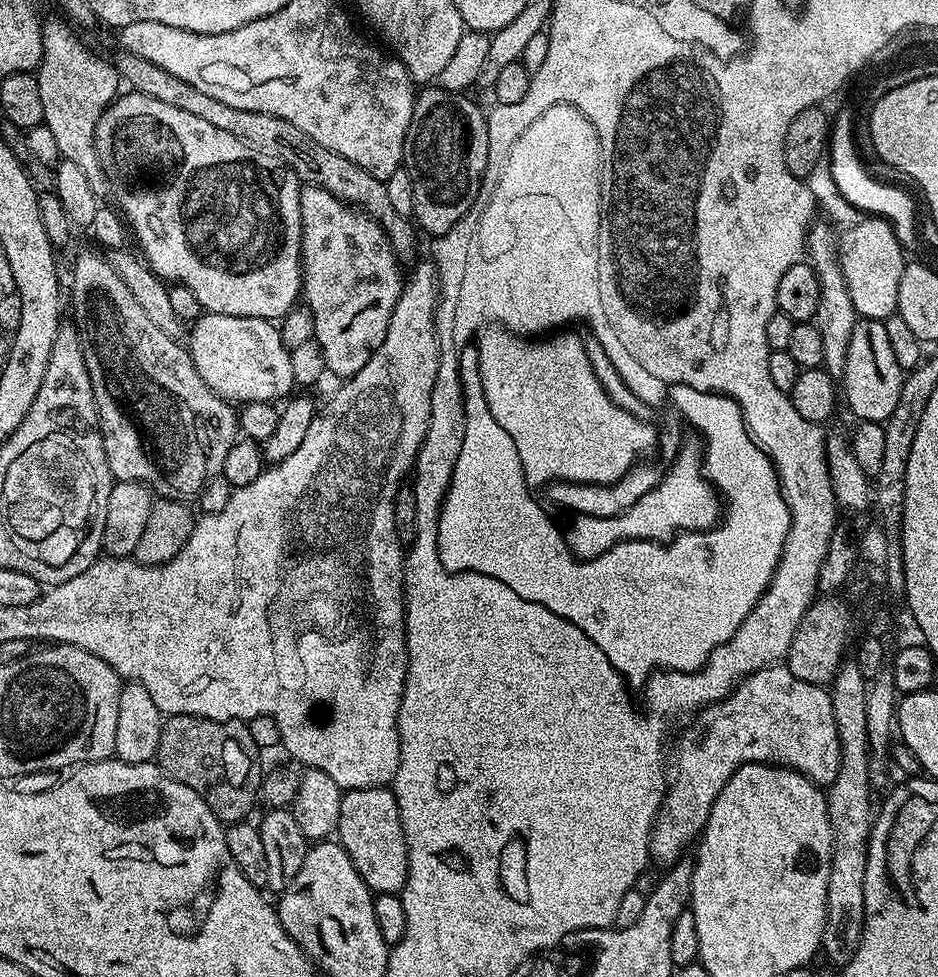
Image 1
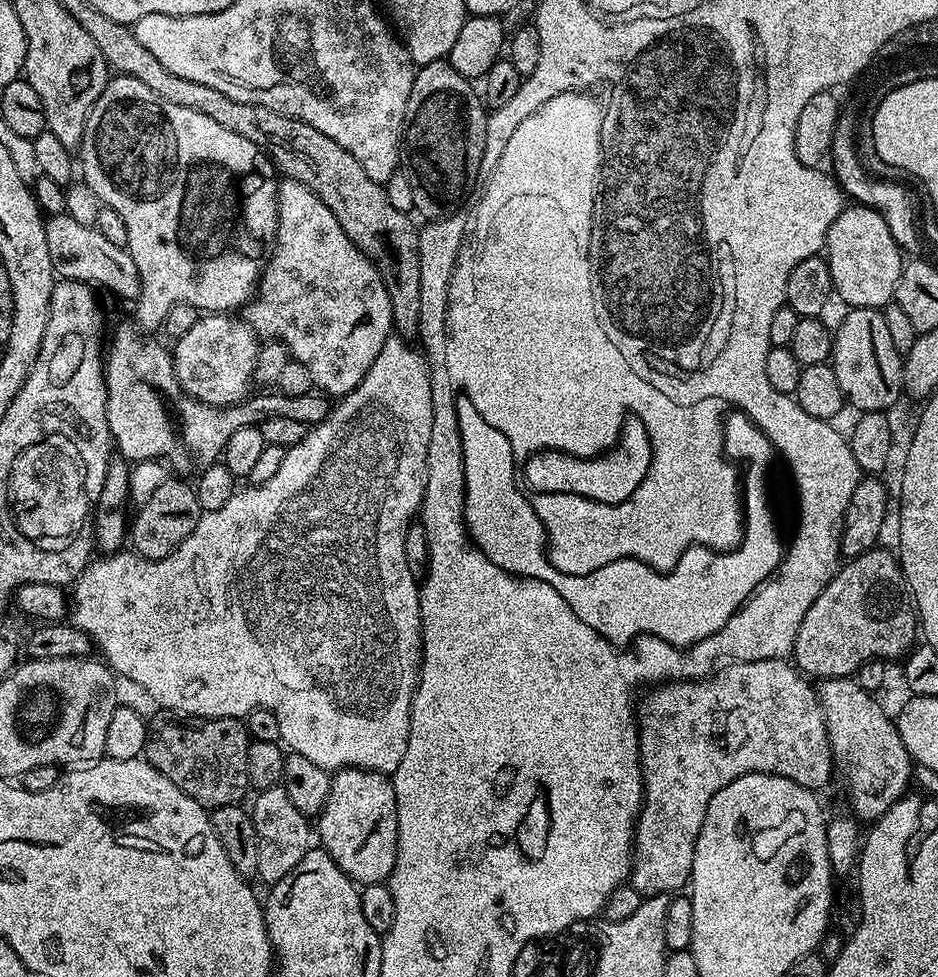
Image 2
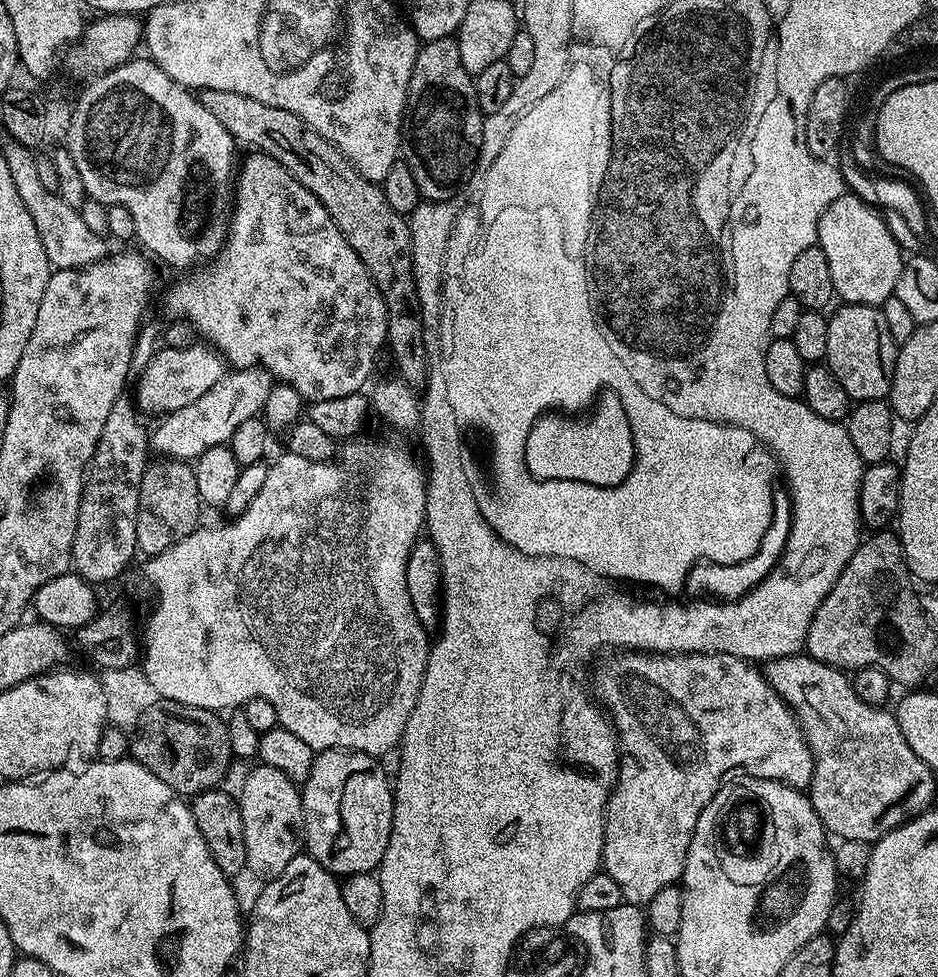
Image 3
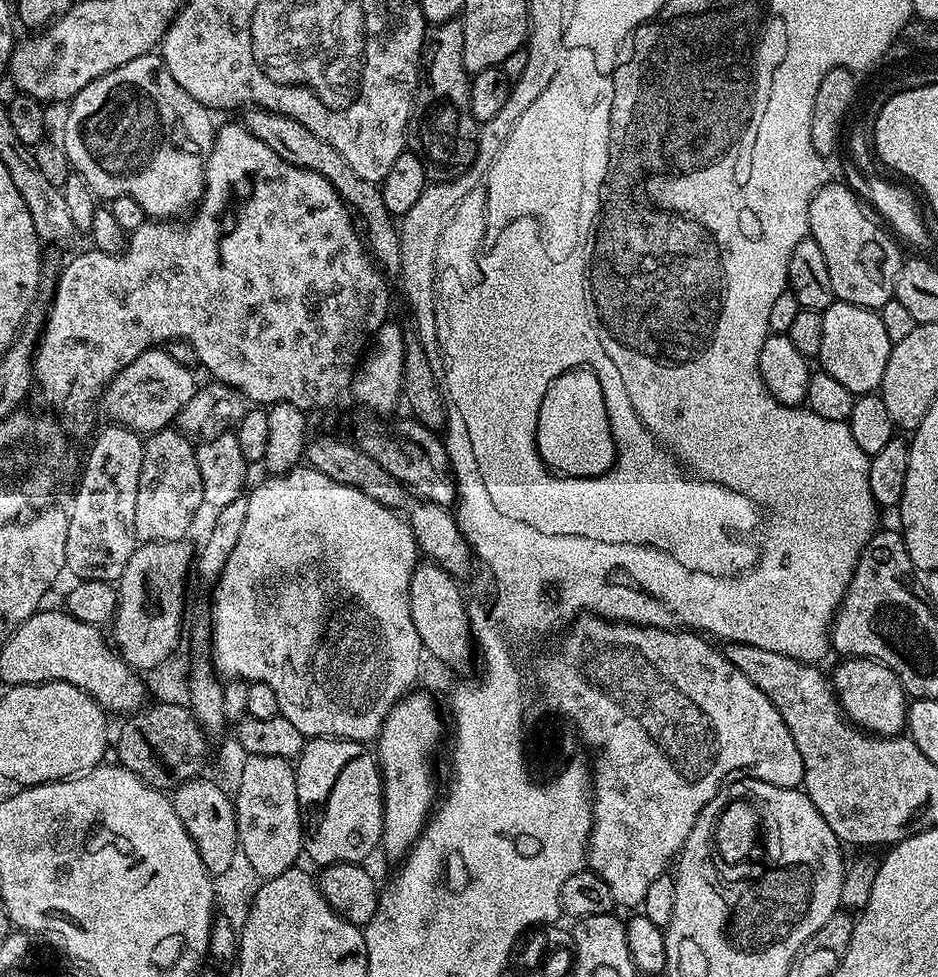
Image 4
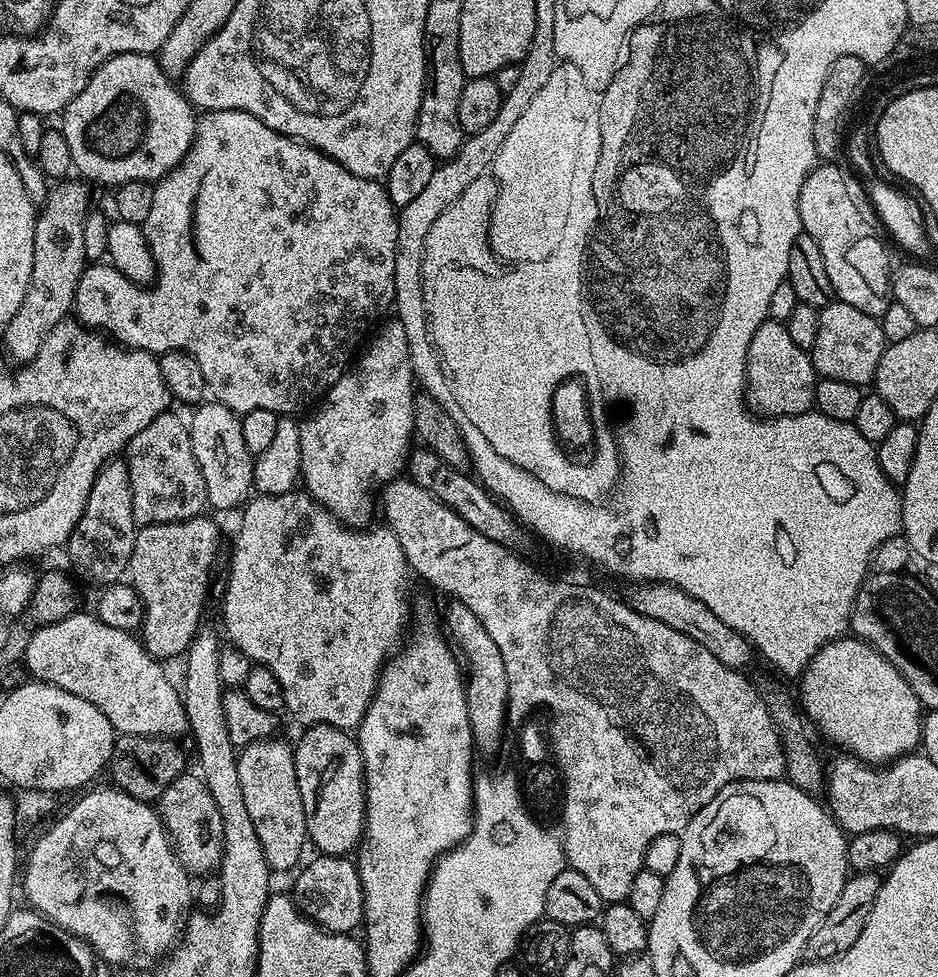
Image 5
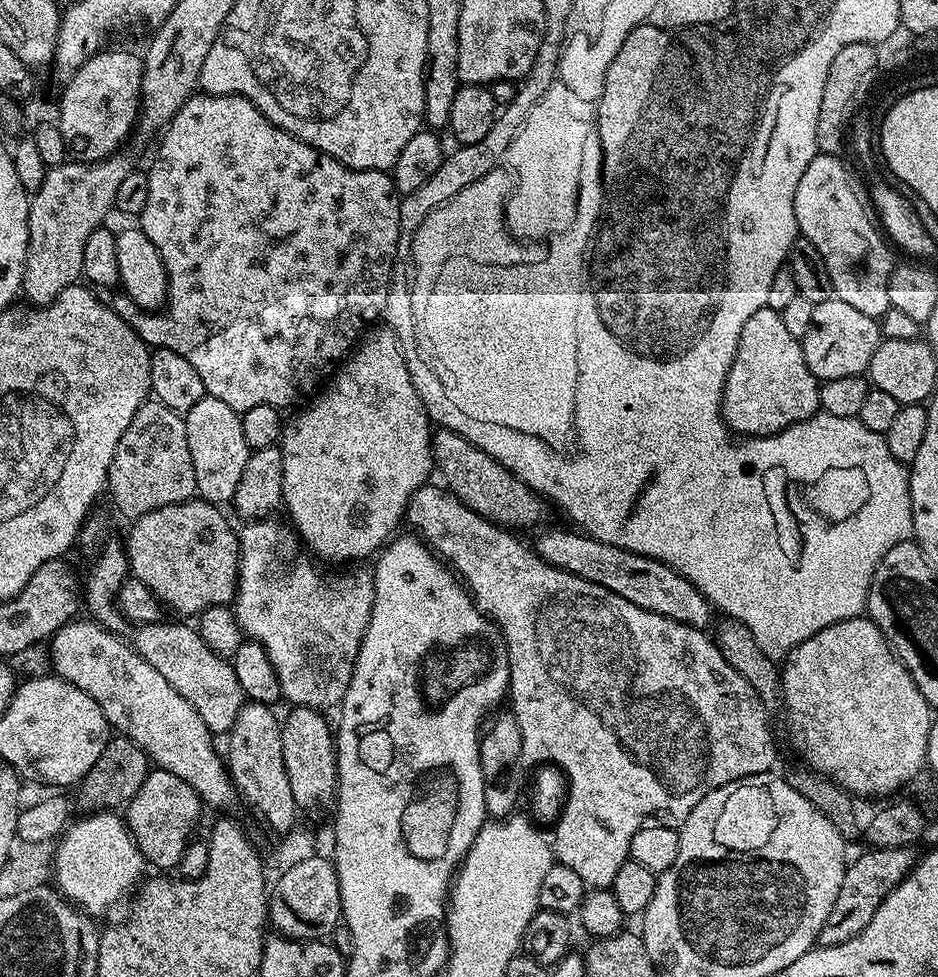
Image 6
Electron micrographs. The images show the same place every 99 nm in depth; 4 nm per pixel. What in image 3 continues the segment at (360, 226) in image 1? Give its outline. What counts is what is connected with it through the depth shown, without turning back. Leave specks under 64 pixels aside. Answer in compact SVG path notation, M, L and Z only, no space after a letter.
M258 151L248 155L252 156L246 157L245 160L243 157L242 167L234 180L234 203L228 225L228 238L224 241L224 251L203 270L197 271L197 276L193 280L182 280L174 285L164 300L164 308L169 312L169 317L187 320L233 369L263 368L273 381L288 384L306 402L342 398L346 394L360 392L363 384L372 376L372 367L376 364L376 351L385 347L388 338L386 306L382 302L382 294L376 288L376 283L370 278L358 254L354 254L346 238L342 238L338 226L334 226L334 218L330 218L326 206L322 206L322 202L318 202L318 198L314 198L314 194L310 194L310 190L306 190L306 186L297 182L274 158Z

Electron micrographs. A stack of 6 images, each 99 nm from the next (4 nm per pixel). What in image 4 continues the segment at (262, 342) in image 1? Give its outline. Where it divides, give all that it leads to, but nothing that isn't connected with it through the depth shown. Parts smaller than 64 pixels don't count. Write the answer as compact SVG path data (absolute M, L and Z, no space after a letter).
M163 347L148 348L108 383L102 397L104 412L113 425L124 425L139 434L160 432L169 427L182 406L194 398L198 387L196 374L193 369L174 362Z

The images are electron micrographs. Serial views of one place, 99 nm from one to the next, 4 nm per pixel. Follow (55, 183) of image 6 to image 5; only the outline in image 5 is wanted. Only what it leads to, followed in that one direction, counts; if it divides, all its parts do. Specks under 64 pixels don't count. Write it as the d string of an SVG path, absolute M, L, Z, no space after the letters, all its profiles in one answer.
M65 178L49 191L36 213L34 230L34 270L30 270L30 286L22 306L18 306L10 326L2 334L3 355L13 365L31 364L45 338L59 320L73 311L76 290L86 267L82 250L82 226L86 222L89 185L80 178Z

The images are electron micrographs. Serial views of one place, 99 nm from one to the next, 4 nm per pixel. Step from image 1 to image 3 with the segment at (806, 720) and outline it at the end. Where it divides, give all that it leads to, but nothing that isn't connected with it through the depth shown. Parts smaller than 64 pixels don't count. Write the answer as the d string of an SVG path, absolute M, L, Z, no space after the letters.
M632 650L627 654L616 654L597 672L594 672L594 692L599 703L606 709L615 729L623 752L620 775L616 781L616 789L608 801L604 822L604 858L603 871L608 873L622 890L625 901L629 904L646 906L658 890L677 883L683 877L686 866L686 854L690 850L690 838L694 834L694 826L698 826L698 818L702 810L720 793L723 776L731 774L735 768L749 768L751 775L757 780L776 780L779 784L788 784L792 788L807 790L812 784L814 774L814 758L810 746L804 737L804 731L796 720L796 715L788 703L772 689L763 671L755 663L739 660L736 656L724 656L721 652L690 652L687 654L653 654L643 650Z

